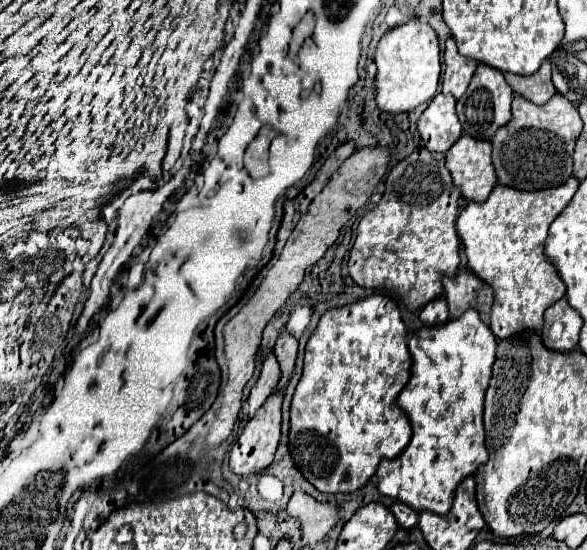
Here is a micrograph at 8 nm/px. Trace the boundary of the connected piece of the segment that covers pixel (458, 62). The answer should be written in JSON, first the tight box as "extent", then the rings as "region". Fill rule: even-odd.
{"extent":[443,38,477,98],"region":[[[449,38],[445,44],[445,74],[443,74],[443,94],[453,94],[461,98],[469,86],[469,80],[477,68],[477,62],[471,58],[463,58],[457,52],[455,40]]]}

